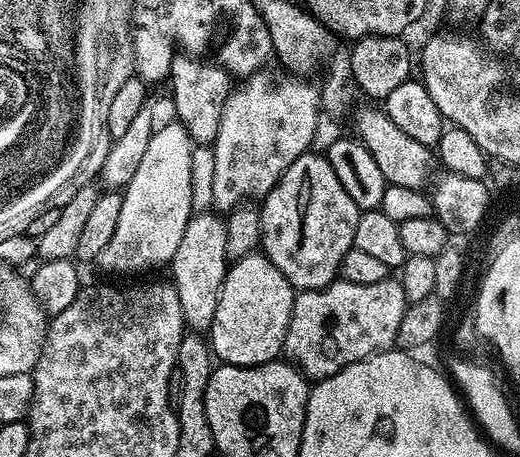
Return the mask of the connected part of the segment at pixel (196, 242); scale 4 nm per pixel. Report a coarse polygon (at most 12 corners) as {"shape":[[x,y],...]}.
{"shape":[[196,212],[169,266],[183,320],[210,330],[226,220]]}

